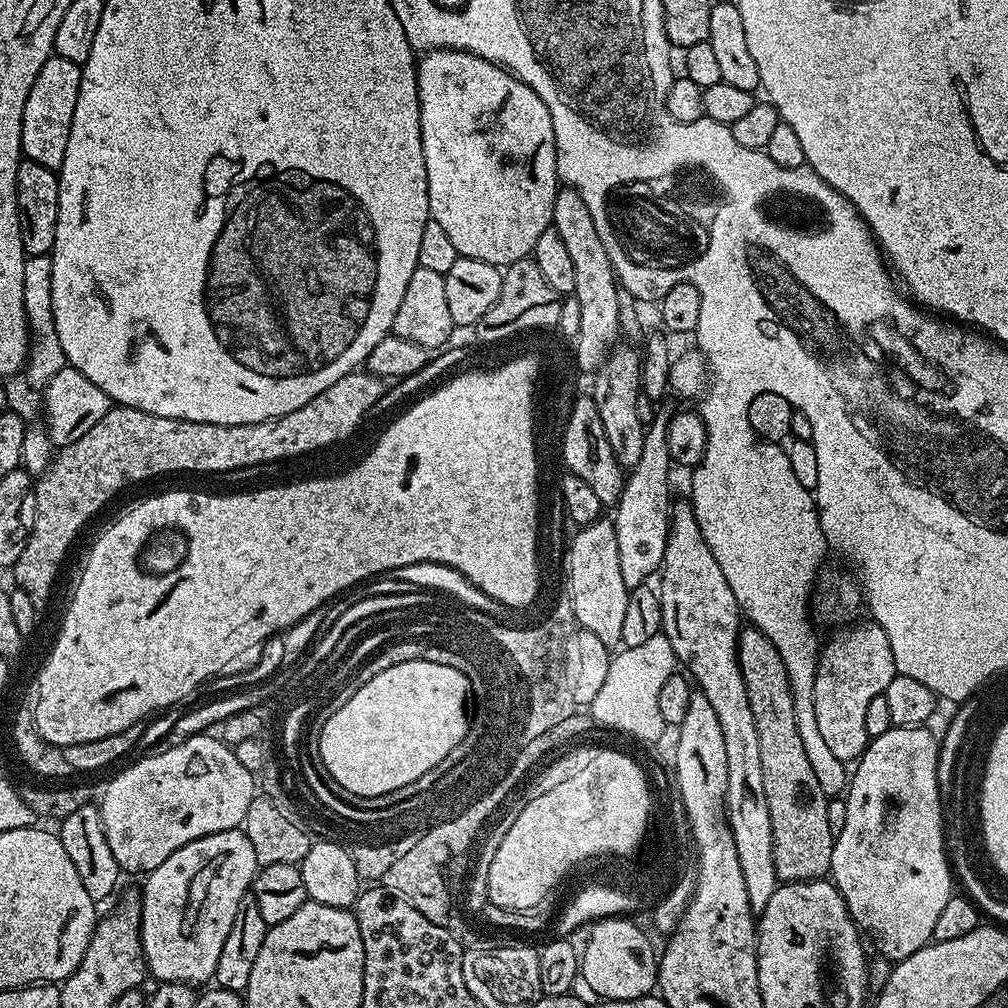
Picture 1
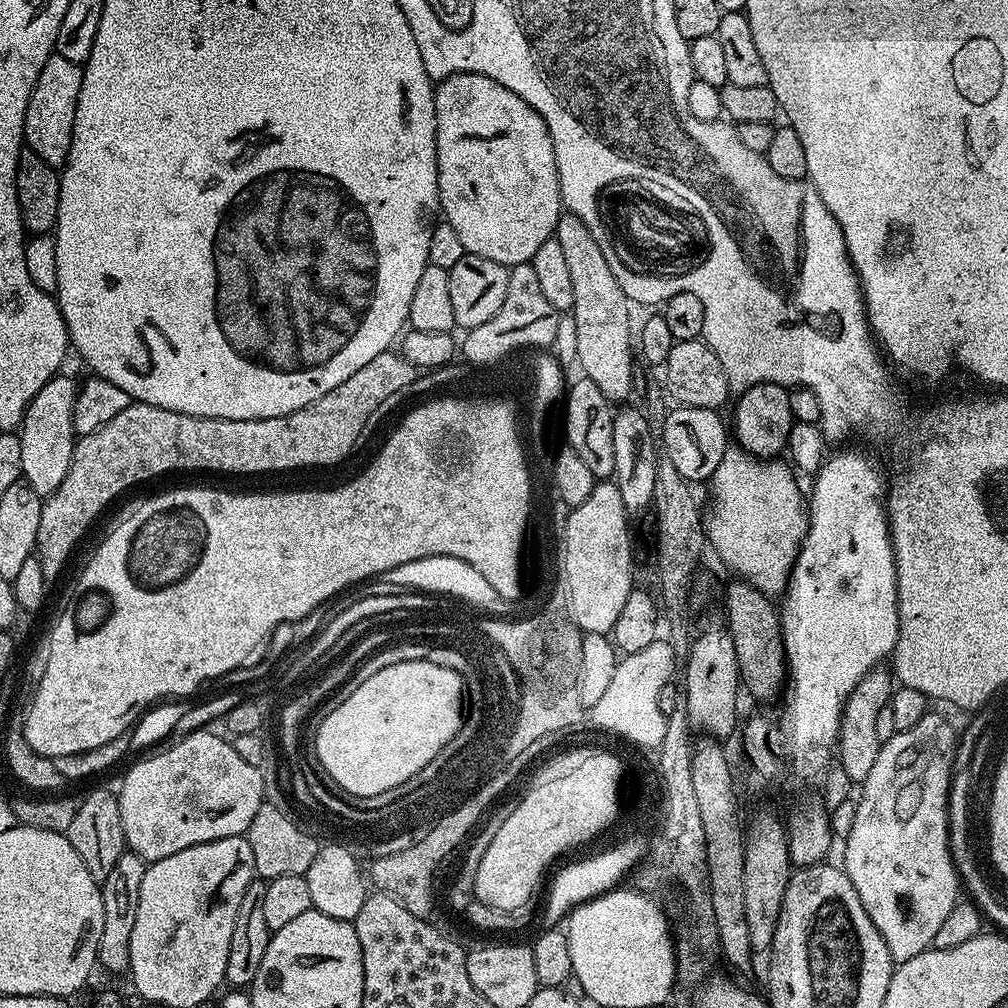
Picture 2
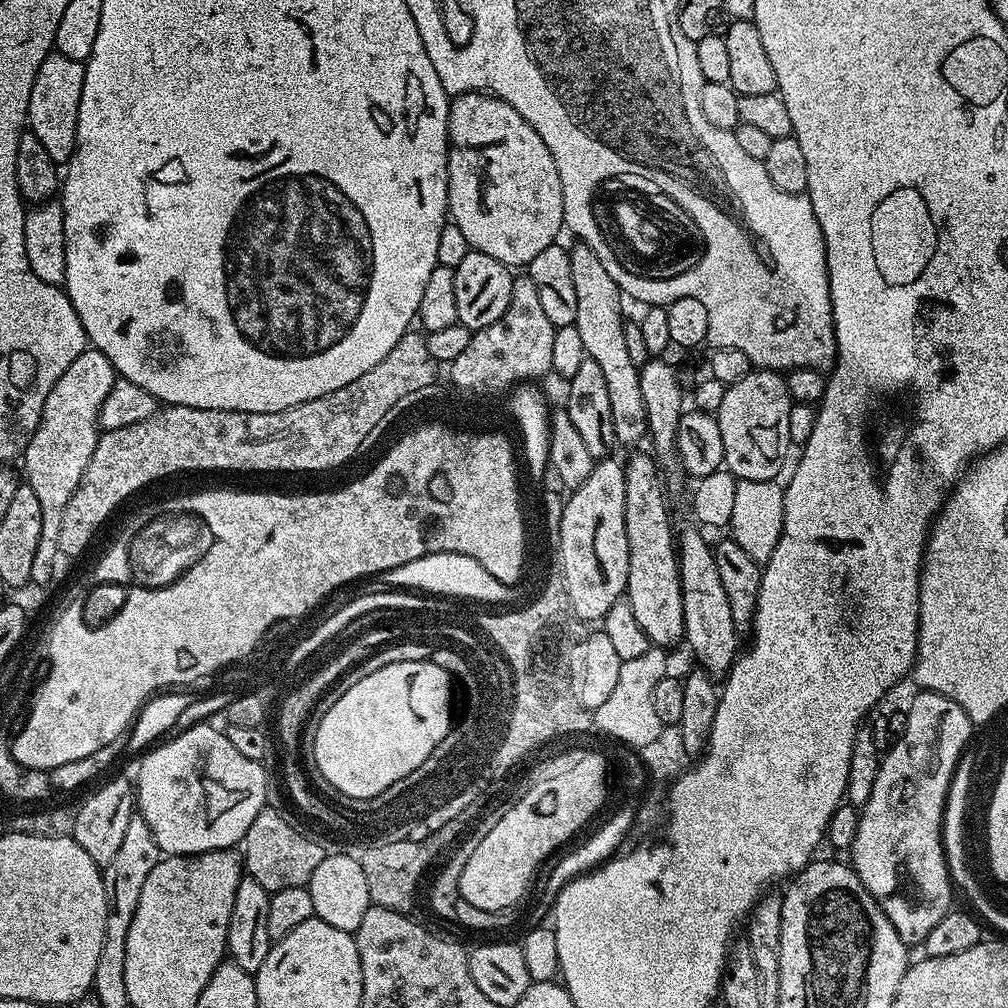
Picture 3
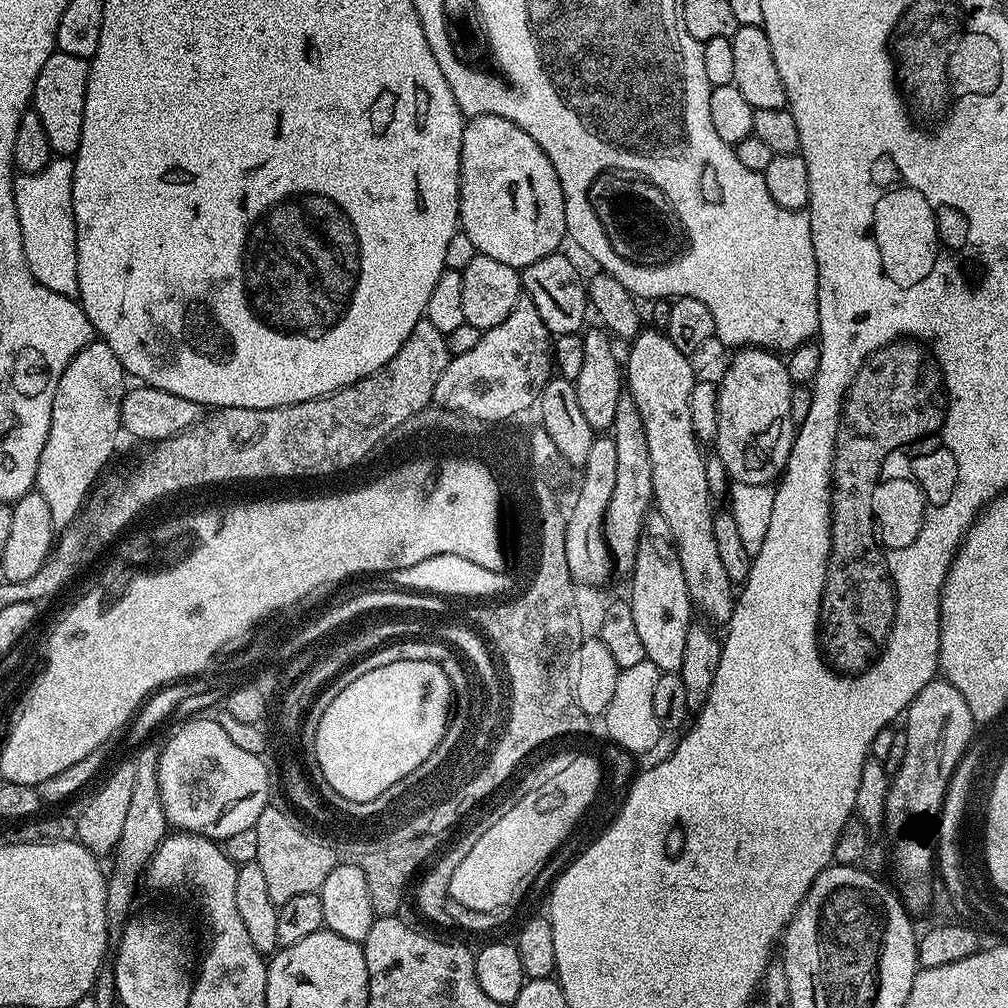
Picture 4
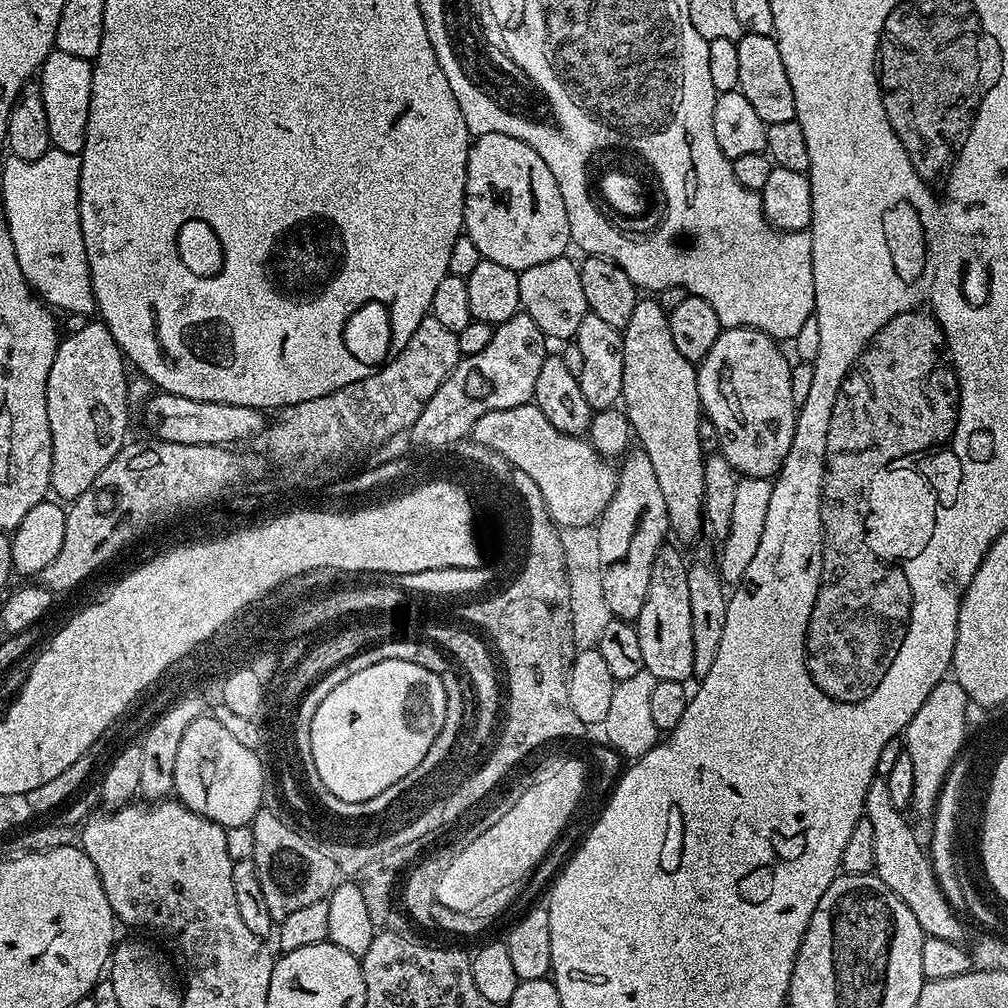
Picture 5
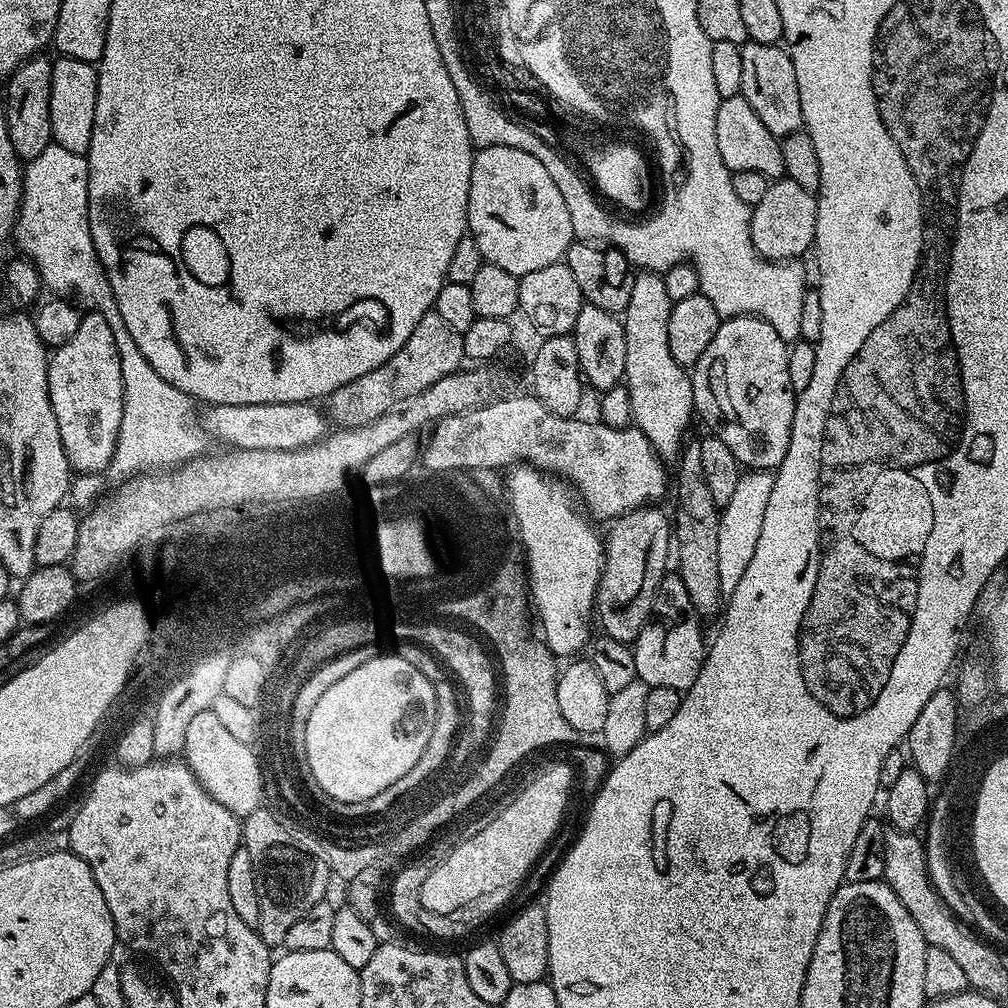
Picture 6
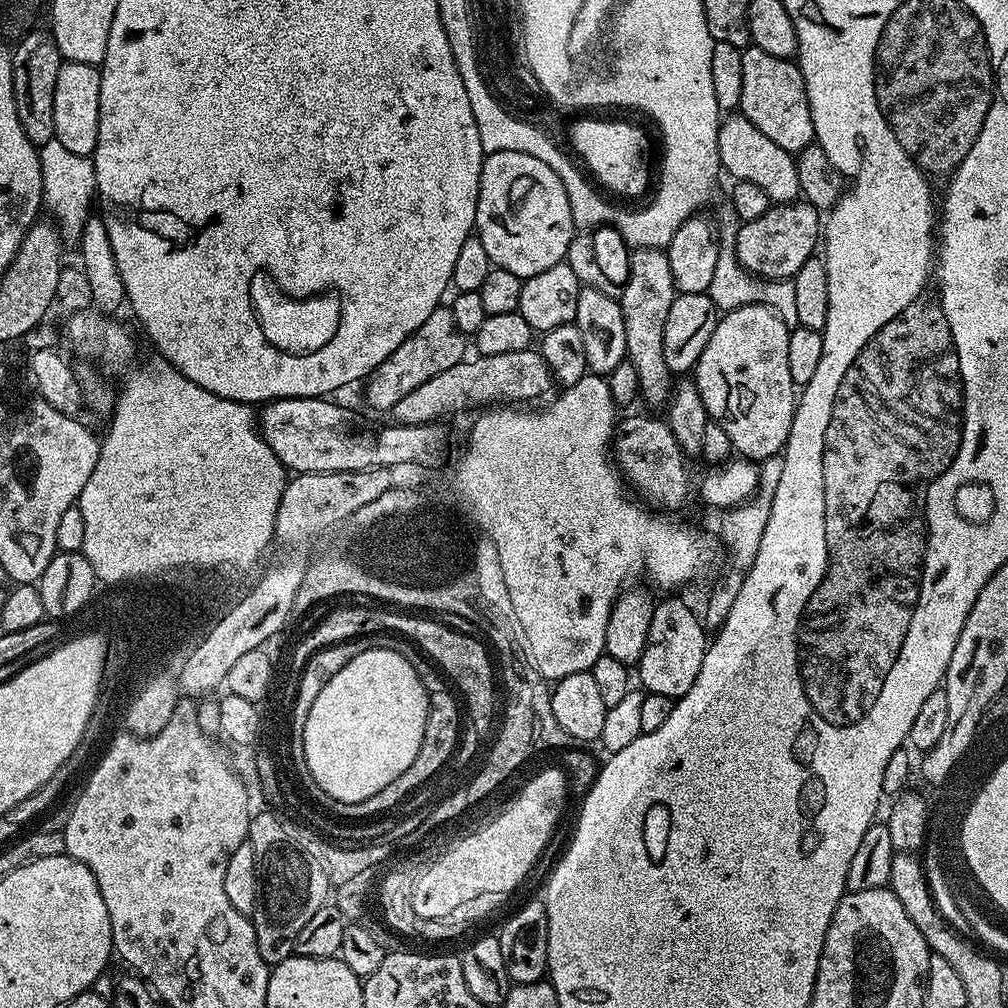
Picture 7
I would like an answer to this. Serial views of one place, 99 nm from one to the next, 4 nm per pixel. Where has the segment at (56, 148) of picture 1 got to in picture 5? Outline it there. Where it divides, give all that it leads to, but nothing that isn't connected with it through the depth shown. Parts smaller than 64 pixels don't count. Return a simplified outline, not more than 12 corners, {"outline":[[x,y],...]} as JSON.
{"outline":[[52,51],[38,73],[52,147],[84,149],[93,61]]}

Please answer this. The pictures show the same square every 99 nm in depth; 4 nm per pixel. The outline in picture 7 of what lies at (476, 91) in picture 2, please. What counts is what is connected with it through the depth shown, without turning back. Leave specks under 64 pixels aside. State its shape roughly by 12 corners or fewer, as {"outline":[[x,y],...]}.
{"outline":[[485,155],[475,231],[523,281],[565,259],[562,178],[537,156]]}

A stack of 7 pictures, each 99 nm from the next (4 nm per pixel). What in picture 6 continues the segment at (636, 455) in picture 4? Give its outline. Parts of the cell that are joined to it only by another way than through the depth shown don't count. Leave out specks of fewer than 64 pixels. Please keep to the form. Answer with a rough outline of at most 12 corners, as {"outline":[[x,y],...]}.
{"outline":[[659,507],[611,521],[596,588],[601,633],[632,646],[670,568]]}

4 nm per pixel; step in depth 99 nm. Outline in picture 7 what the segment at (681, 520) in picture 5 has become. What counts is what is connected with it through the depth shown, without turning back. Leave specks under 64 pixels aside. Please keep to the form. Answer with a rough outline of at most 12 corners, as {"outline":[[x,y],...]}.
{"outline":[[667,251],[631,253],[619,293],[627,359],[648,404],[667,405],[662,354],[676,297]]}

